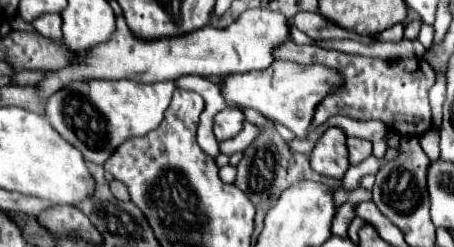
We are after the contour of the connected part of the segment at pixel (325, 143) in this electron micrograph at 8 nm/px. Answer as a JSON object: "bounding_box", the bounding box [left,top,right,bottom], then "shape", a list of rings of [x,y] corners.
{"bounding_box":[309,127,349,179],"shape":[[[329,127],[321,139],[317,141],[317,145],[313,147],[313,151],[309,153],[309,161],[311,167],[325,175],[325,177],[333,177],[333,179],[343,179],[345,171],[349,169],[349,153],[345,147],[345,133],[339,127]]]}

